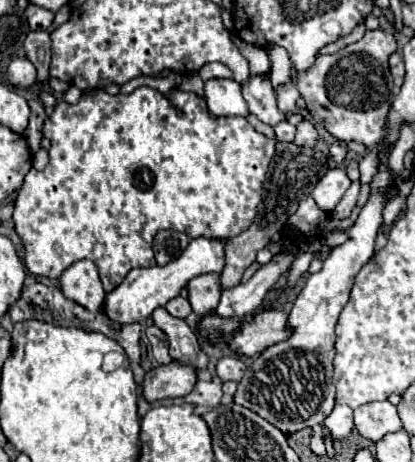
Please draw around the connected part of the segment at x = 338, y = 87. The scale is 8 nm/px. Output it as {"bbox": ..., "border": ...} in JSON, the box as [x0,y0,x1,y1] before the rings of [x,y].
{"bbox":[297,28,397,148],"border":[[[377,28],[377,30],[367,30],[365,36],[359,42],[345,46],[343,50],[339,50],[333,56],[319,54],[315,58],[315,64],[305,74],[297,76],[297,88],[299,88],[301,96],[307,102],[307,112],[311,114],[311,118],[315,122],[323,124],[325,130],[341,142],[351,142],[353,140],[353,142],[365,144],[367,148],[373,148],[373,144],[379,144],[383,128],[385,128],[385,114],[389,112],[389,106],[393,102],[391,84],[383,84],[383,78],[389,78],[387,58],[395,50],[397,50],[395,36]]]}

